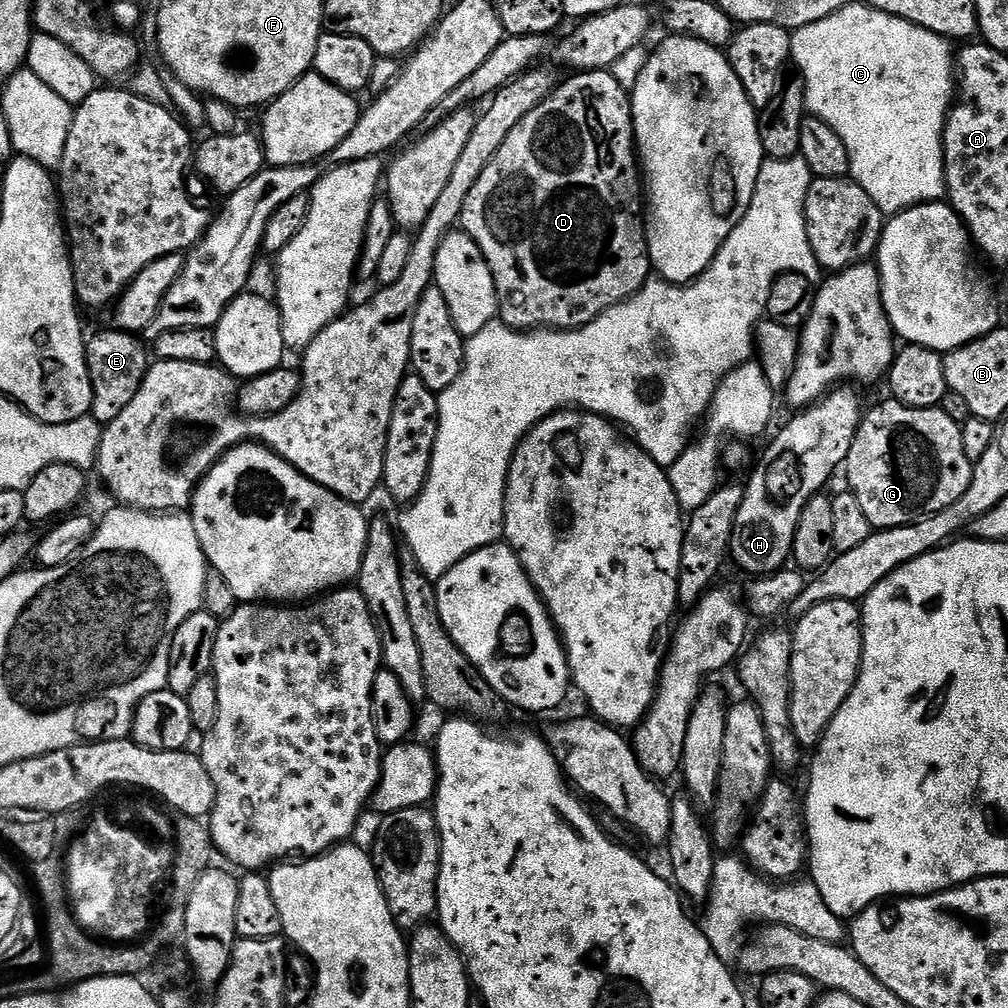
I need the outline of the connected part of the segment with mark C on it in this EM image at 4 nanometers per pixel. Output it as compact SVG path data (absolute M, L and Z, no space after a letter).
M849 2L842 10L822 18L818 22L810 22L810 26L802 26L791 33L791 63L804 77L804 107L807 115L816 116L838 138L842 138L842 146L846 146L846 154L850 158L850 176L856 183L874 198L878 210L885 217L891 218L898 212L904 212L916 204L930 204L945 199L944 186L944 124L948 120L949 111L954 103L954 93L958 84L954 79L954 48L944 37L918 26L914 22L906 22L902 18L894 18L894 14L886 14L882 10L874 10L863 2Z

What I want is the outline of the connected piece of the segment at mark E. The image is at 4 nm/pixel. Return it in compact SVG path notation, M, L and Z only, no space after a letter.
M123 330L111 331L100 332L93 340L91 337L84 349L92 383L92 411L90 414L101 426L114 422L114 418L118 418L118 414L122 414L122 410L126 410L130 398L134 398L134 394L142 386L150 367L149 349L148 352L144 349L145 341L139 335Z

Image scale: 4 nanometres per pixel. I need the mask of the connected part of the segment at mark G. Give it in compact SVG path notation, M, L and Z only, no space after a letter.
M888 398L885 404L869 411L860 421L854 442L850 446L850 454L846 461L848 468L847 487L858 498L866 518L870 518L873 529L897 528L903 524L914 524L926 516L946 510L966 490L972 481L974 462L966 458L966 450L962 450L962 434L960 424L943 407L907 408L902 401Z

